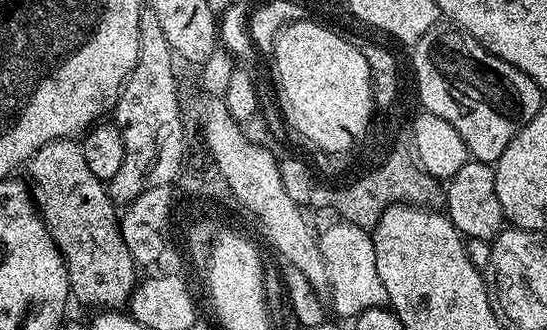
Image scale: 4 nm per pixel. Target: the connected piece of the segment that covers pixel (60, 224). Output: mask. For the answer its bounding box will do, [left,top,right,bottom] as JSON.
[24,139,140,309]

